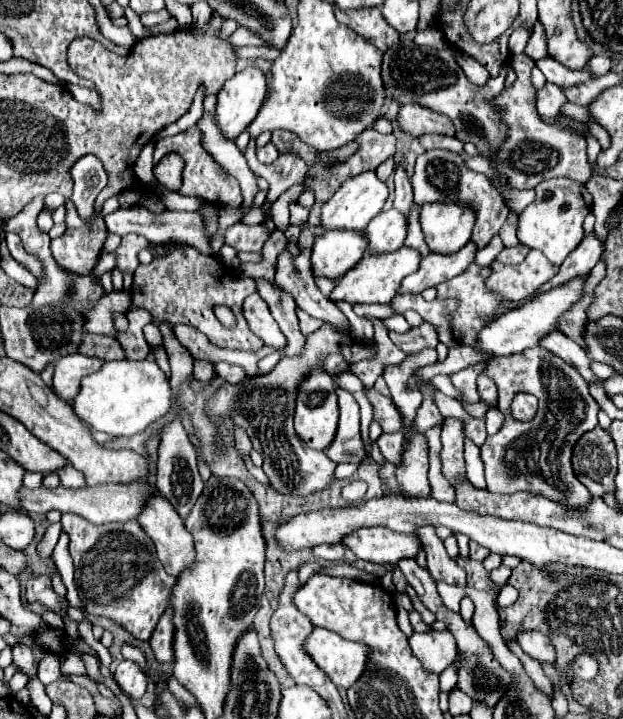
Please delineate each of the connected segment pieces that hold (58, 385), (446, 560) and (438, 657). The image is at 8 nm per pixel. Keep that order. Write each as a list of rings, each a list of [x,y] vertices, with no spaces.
[[[79,353],[61,357],[55,363],[55,375],[53,375],[53,391],[55,391],[55,395],[61,401],[67,401],[67,399],[75,397],[75,393],[79,393],[81,379],[85,375],[95,373],[101,365],[103,365],[103,361],[91,359],[91,357],[79,355]]]
[[[435,527],[415,529],[415,535],[423,541],[427,553],[427,567],[433,579],[445,581],[449,585],[455,585],[455,581],[465,581],[465,571],[447,555],[443,541],[435,533]]]
[[[449,631],[413,633],[409,645],[415,657],[423,663],[423,669],[429,669],[429,673],[435,675],[441,675],[441,671],[445,671],[445,667],[457,659],[455,639]]]

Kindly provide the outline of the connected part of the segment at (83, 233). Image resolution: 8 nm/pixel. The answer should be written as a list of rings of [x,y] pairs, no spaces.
[[[67,207],[67,233],[51,240],[51,255],[63,271],[87,275],[97,265],[105,237],[107,229],[103,221],[87,225],[79,219],[75,207]]]

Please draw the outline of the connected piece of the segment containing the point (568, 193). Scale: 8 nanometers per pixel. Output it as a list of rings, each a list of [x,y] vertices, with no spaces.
[[[555,177],[543,181],[541,185],[535,187],[535,193],[537,193],[535,201],[529,203],[519,215],[517,239],[531,249],[543,251],[551,263],[561,265],[565,257],[583,239],[583,219],[591,211],[593,197],[585,189],[585,185],[571,181],[569,177]]]

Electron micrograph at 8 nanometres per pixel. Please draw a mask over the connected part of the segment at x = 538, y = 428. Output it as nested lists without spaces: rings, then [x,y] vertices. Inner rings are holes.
[[[531,347],[511,357],[495,357],[485,375],[495,379],[499,389],[499,409],[507,417],[503,429],[497,435],[487,437],[481,445],[487,491],[503,495],[527,491],[543,495],[559,505],[567,505],[567,509],[585,509],[593,495],[585,485],[581,485],[571,469],[571,449],[583,433],[598,425],[597,417],[601,409],[589,395],[583,377],[543,347]],[[519,391],[531,393],[539,399],[539,411],[529,423],[515,421],[509,411],[513,395]]]

